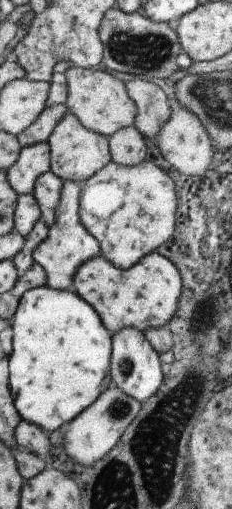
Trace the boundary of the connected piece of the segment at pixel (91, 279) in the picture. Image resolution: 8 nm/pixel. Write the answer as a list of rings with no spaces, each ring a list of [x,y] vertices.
[[[152,251],[127,269],[117,269],[101,254],[96,255],[77,267],[70,287],[95,310],[109,334],[121,328],[137,328],[144,333],[146,329],[165,325],[176,312],[181,281],[177,269]]]

